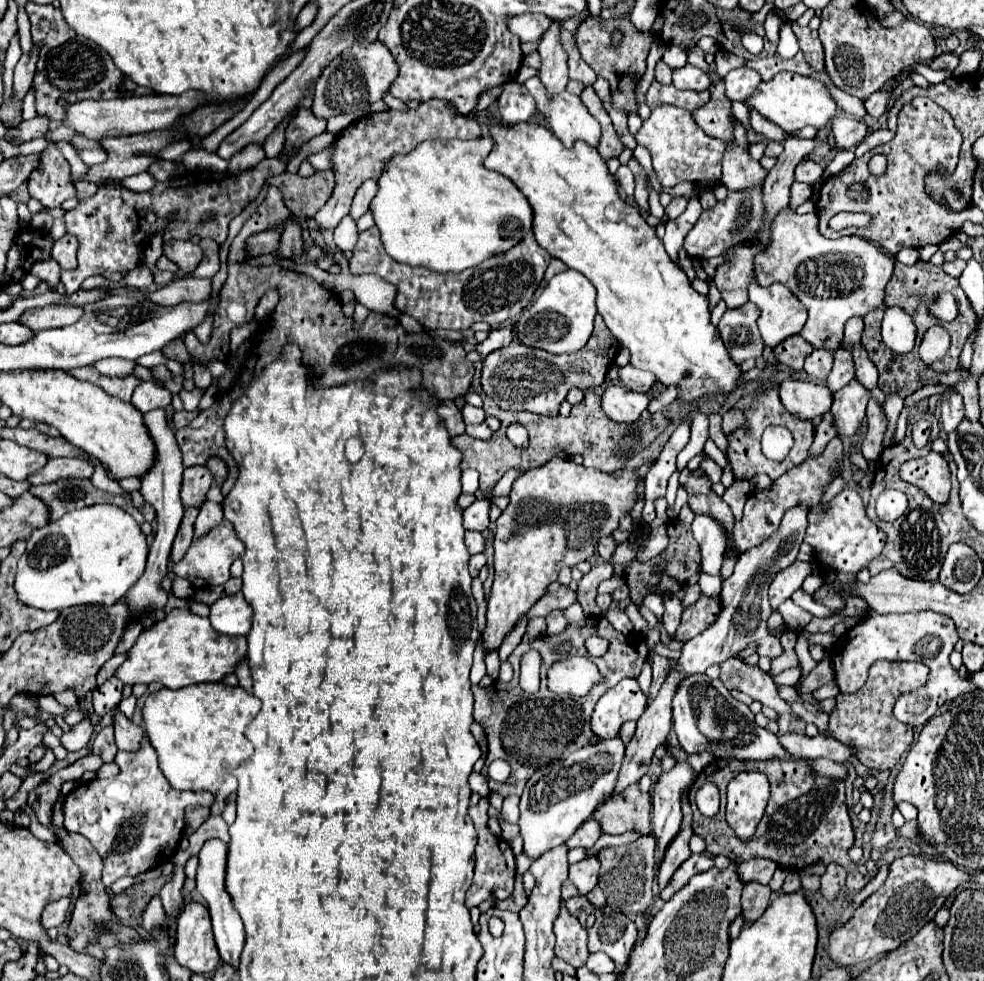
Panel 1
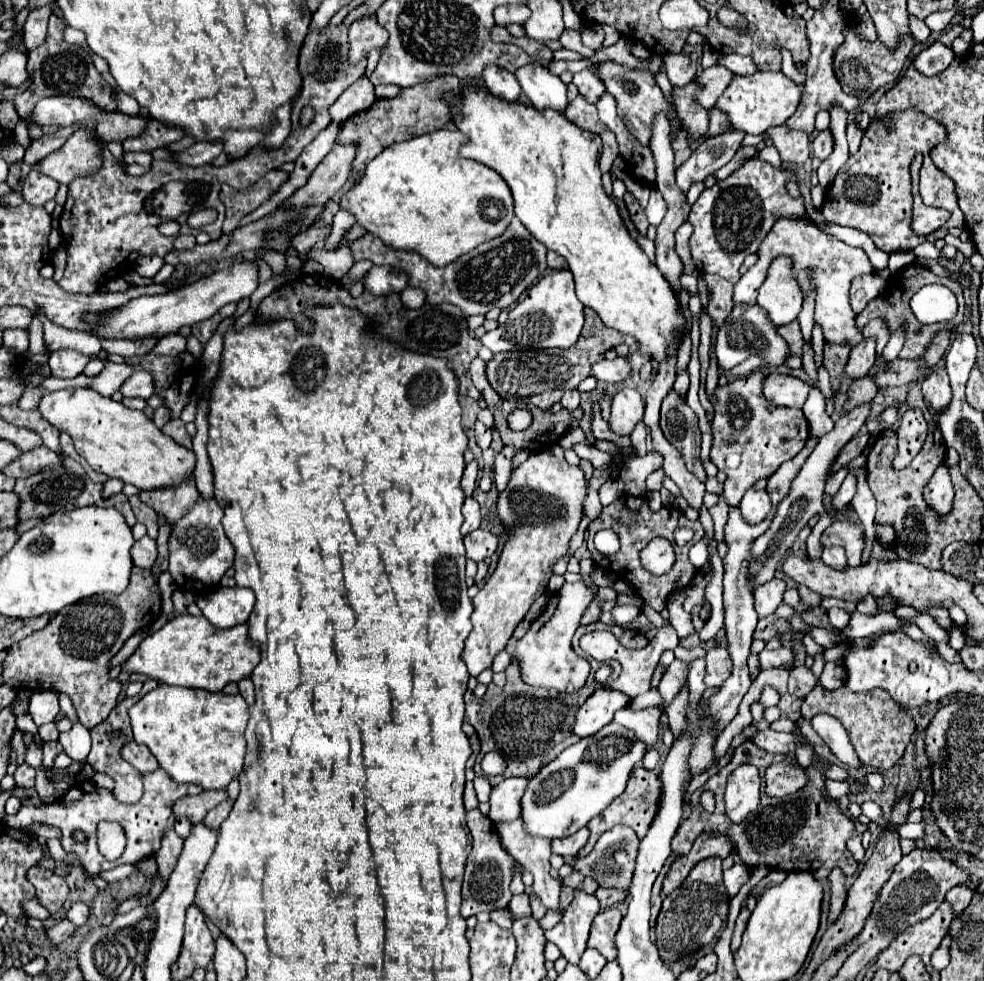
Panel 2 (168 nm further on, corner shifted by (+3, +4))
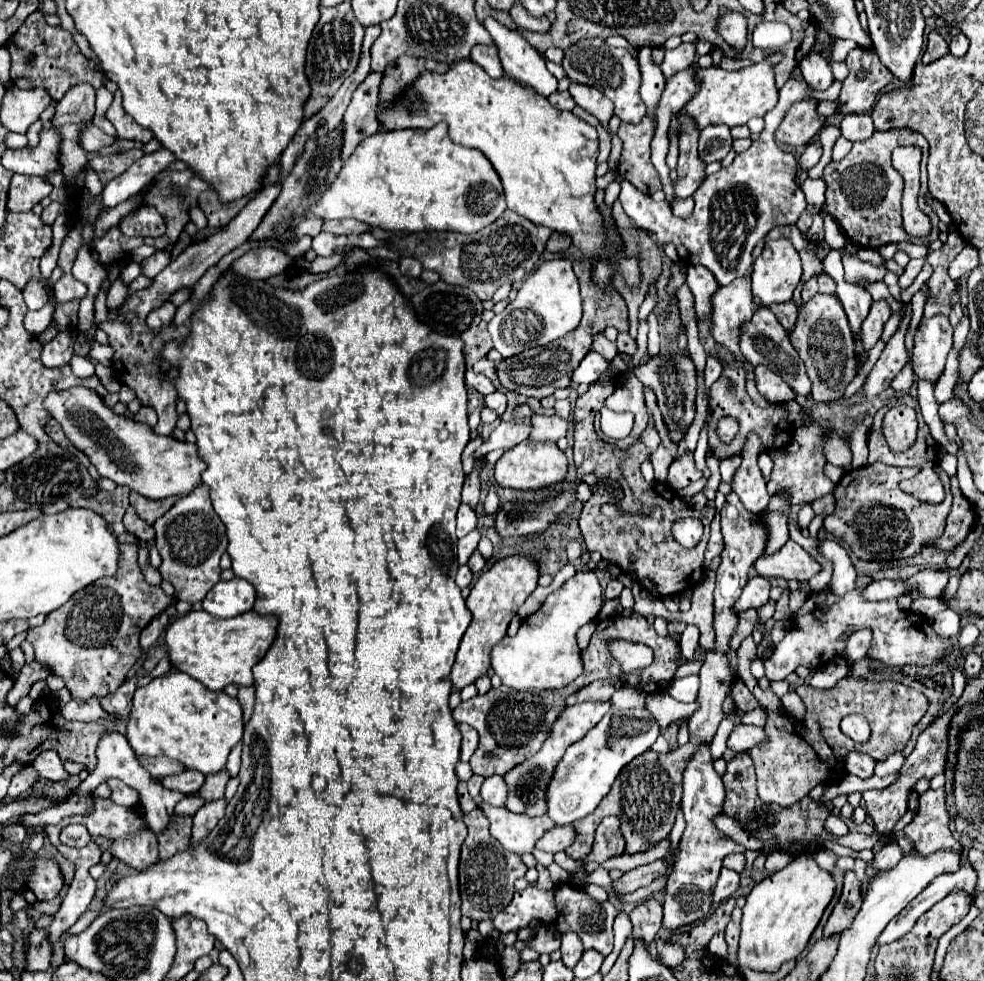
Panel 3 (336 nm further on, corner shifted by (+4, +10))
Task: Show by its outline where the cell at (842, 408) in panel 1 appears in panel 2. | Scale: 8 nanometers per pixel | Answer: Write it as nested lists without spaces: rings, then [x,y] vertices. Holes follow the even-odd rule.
[[[863,339],[851,349],[849,361],[845,365],[845,377],[851,381],[863,379],[869,375],[869,369],[875,363],[875,341],[873,339]]]

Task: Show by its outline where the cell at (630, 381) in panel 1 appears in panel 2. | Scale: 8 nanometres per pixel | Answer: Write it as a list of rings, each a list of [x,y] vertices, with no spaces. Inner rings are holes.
[[[617,357],[613,361],[603,359],[601,363],[593,365],[593,375],[599,381],[607,381],[607,383],[623,383],[627,377],[631,377],[631,363],[627,357]]]

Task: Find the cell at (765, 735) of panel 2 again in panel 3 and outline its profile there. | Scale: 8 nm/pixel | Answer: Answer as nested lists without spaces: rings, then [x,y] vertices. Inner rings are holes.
[[[736,723],[730,737],[728,737],[728,747],[736,753],[742,753],[742,751],[748,751],[752,745],[758,745],[760,741],[764,741],[764,729],[762,727]]]

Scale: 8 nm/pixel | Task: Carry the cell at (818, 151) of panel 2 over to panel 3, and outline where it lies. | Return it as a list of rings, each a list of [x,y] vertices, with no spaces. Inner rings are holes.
[[[814,137],[812,143],[808,143],[806,149],[802,151],[802,155],[798,157],[798,167],[802,171],[808,171],[810,167],[814,167],[820,161],[820,157],[822,157],[822,145],[820,145],[818,137]]]

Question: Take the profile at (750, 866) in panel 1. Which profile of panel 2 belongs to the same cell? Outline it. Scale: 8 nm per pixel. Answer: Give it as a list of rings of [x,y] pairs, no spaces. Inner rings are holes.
[[[735,863],[731,869],[723,871],[723,883],[727,887],[729,897],[735,897],[739,893],[739,889],[749,881],[751,877],[751,867],[743,865],[743,863]]]

